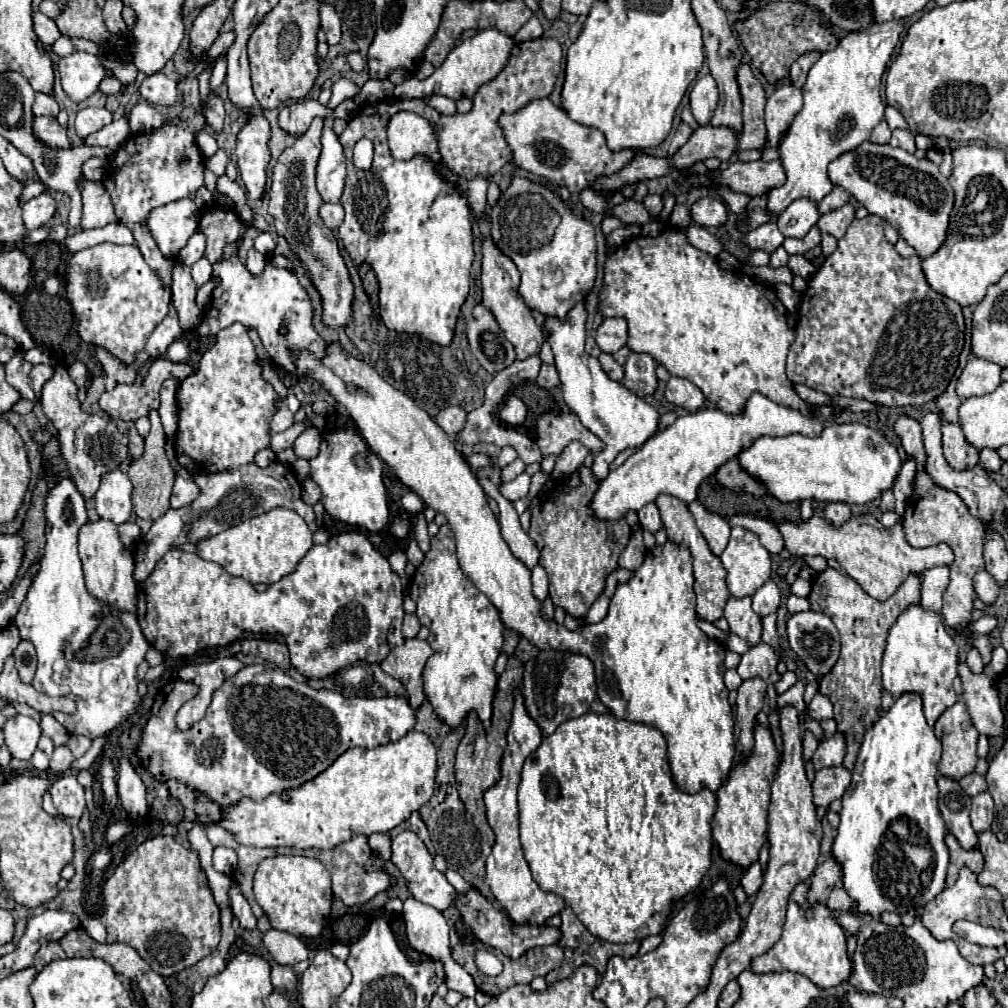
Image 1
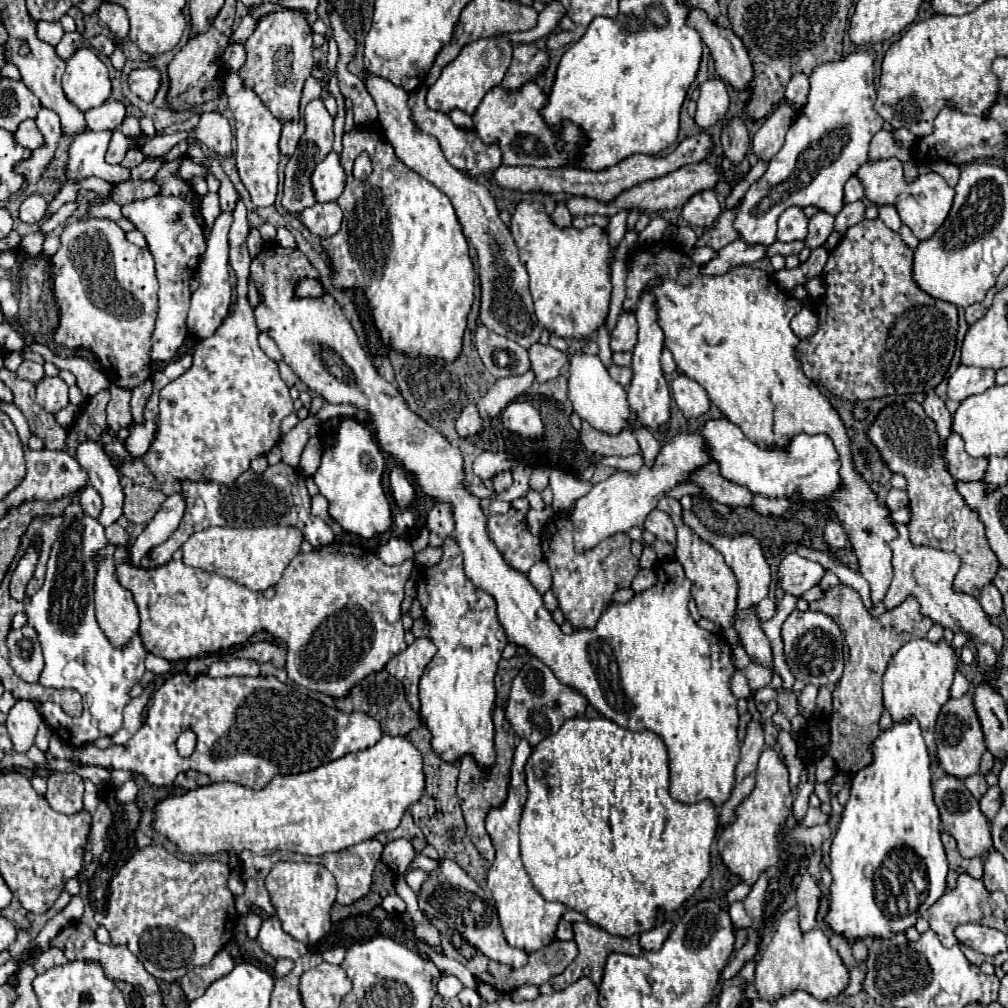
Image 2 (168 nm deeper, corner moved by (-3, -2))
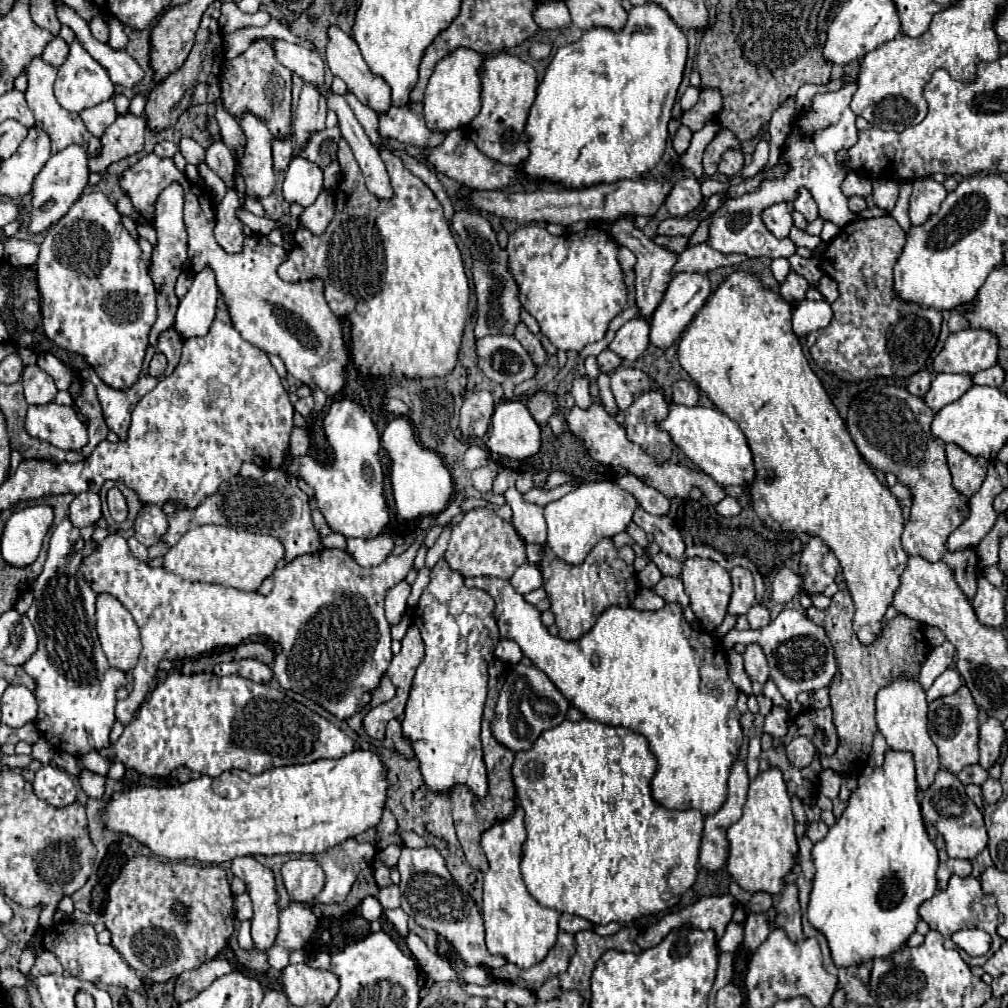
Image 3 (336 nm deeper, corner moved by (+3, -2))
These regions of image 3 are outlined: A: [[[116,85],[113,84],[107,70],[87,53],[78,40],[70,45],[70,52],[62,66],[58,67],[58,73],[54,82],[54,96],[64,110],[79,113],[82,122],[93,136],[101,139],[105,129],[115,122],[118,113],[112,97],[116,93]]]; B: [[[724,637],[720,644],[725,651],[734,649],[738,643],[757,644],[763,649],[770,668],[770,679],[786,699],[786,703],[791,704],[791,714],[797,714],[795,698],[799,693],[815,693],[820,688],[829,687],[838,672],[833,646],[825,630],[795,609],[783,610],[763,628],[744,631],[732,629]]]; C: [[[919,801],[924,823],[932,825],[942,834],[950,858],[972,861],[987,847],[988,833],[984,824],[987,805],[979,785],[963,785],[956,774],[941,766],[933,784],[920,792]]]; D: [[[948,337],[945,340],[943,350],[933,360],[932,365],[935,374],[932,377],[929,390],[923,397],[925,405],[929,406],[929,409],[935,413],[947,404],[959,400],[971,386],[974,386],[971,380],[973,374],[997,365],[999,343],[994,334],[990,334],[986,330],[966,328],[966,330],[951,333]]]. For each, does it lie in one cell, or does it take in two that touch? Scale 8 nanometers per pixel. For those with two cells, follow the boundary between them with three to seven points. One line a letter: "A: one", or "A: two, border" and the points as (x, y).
A: two, border (111, 99), (105, 99), (91, 107), (86, 107), (79, 113)
B: one
C: two, border (966, 785), (966, 795), (983, 810)
D: two, border (935, 374), (937, 372), (952, 372), (966, 373), (970, 376)

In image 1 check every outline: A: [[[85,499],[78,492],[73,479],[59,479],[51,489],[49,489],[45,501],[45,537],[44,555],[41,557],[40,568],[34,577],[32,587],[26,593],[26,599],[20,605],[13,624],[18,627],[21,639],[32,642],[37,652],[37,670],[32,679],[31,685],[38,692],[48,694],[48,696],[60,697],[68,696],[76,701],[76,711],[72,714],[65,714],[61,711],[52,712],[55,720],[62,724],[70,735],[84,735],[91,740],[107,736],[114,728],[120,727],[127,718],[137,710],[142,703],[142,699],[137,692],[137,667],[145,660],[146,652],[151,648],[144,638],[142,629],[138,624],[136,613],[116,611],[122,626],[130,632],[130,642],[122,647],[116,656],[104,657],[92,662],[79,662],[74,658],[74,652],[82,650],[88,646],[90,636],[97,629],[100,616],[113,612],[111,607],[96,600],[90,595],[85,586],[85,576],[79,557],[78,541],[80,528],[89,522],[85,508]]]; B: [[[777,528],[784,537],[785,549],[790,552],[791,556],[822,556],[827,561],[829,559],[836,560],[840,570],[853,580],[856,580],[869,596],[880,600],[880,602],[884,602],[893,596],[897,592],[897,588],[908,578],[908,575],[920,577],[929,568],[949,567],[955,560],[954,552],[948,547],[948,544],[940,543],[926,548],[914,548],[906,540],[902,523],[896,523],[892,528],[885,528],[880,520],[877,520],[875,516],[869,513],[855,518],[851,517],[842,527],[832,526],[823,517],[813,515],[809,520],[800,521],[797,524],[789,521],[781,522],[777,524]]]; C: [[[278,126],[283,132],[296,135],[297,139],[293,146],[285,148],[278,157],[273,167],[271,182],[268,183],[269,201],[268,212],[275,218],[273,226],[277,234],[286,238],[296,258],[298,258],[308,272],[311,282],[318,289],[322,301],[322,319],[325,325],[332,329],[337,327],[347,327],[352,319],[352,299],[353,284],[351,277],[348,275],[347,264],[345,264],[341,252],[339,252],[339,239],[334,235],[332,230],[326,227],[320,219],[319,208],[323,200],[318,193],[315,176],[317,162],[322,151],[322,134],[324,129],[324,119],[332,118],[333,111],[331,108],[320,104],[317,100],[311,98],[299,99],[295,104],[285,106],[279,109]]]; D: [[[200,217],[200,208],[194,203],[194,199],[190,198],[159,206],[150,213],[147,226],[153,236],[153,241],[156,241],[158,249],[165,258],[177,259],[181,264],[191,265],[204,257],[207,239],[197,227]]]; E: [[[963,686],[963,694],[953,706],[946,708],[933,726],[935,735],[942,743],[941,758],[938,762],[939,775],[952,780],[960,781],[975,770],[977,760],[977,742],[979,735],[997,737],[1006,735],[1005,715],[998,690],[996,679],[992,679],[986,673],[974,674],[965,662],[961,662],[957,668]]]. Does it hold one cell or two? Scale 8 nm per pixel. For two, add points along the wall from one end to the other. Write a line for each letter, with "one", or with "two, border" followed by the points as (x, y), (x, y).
A: one
B: one
C: two, border (323, 119), (316, 116), (309, 123), (307, 129), (297, 137)
D: two, border (197, 230), (189, 236), (179, 250), (178, 259)
E: two, border (960, 697), (969, 716), (979, 734)

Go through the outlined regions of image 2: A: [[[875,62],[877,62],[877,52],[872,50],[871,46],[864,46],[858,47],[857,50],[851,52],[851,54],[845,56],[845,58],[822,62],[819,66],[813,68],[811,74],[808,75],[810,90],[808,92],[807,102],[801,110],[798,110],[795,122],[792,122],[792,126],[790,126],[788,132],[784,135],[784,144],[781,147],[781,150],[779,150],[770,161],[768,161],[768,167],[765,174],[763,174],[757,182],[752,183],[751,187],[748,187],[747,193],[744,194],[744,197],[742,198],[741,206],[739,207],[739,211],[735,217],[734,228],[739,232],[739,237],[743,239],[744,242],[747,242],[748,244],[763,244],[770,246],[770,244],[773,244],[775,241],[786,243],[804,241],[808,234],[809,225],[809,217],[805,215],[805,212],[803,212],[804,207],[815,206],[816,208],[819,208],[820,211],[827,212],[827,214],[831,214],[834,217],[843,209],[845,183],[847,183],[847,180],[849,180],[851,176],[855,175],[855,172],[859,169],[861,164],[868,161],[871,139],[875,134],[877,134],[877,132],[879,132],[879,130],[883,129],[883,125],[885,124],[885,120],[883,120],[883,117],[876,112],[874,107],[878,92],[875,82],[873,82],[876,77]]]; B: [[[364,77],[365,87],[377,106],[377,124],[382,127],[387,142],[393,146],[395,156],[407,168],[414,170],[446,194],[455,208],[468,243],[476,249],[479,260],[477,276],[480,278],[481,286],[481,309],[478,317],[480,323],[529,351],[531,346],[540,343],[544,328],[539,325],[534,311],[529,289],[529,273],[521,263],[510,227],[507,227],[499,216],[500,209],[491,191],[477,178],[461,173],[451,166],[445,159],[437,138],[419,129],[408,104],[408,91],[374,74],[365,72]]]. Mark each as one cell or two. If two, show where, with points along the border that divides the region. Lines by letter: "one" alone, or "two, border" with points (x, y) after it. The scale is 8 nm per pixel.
A: two, border (803, 207), (791, 205), (778, 216), (775, 233), (776, 240)
B: one

